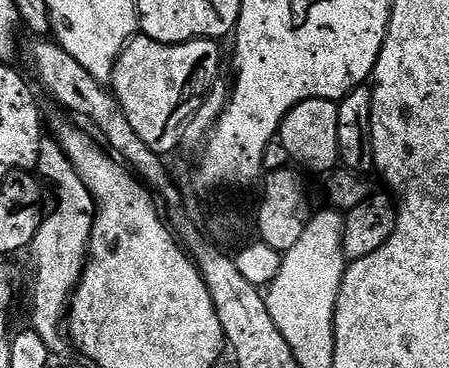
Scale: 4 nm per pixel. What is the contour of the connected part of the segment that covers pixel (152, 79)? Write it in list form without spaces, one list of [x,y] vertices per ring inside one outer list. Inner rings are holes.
[[[135,35],[126,43],[115,63],[111,92],[123,107],[131,128],[151,151],[169,155],[183,137],[177,128],[197,114],[209,90],[214,88],[213,80],[221,69],[221,49],[217,45],[220,44],[213,39],[168,45],[144,35]]]

